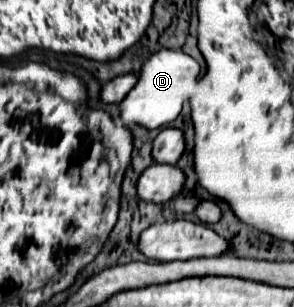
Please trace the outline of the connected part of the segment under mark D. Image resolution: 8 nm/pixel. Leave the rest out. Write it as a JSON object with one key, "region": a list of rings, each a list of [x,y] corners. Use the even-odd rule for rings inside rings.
{"region":[[[160,49],[152,57],[148,57],[138,73],[138,83],[130,89],[124,101],[118,103],[120,117],[126,125],[140,125],[144,129],[158,129],[162,125],[172,123],[180,111],[184,101],[188,99],[188,91],[200,73],[200,65],[186,55],[184,51]]]}

